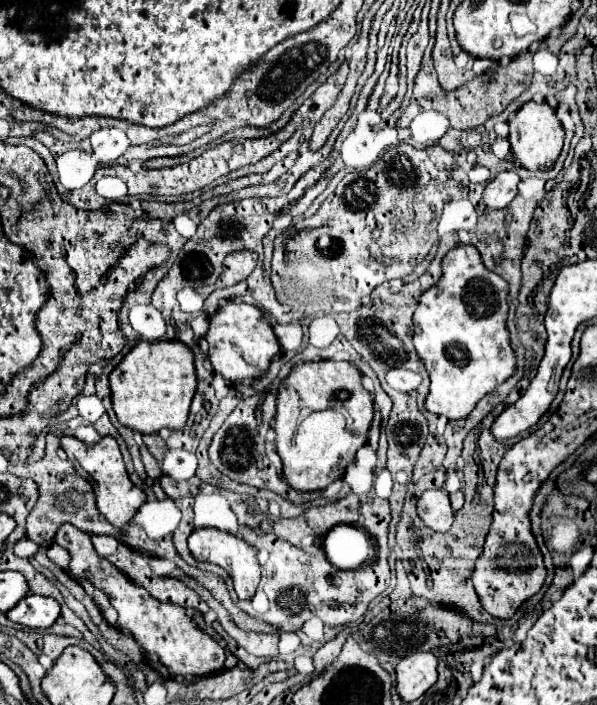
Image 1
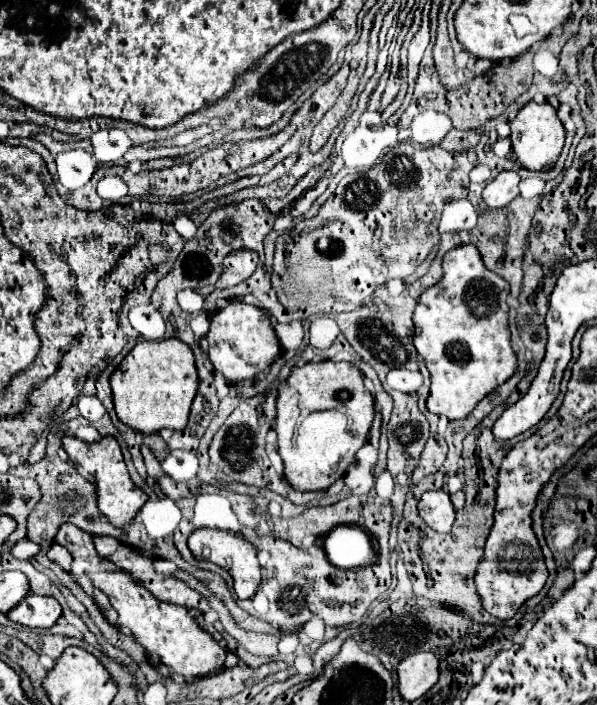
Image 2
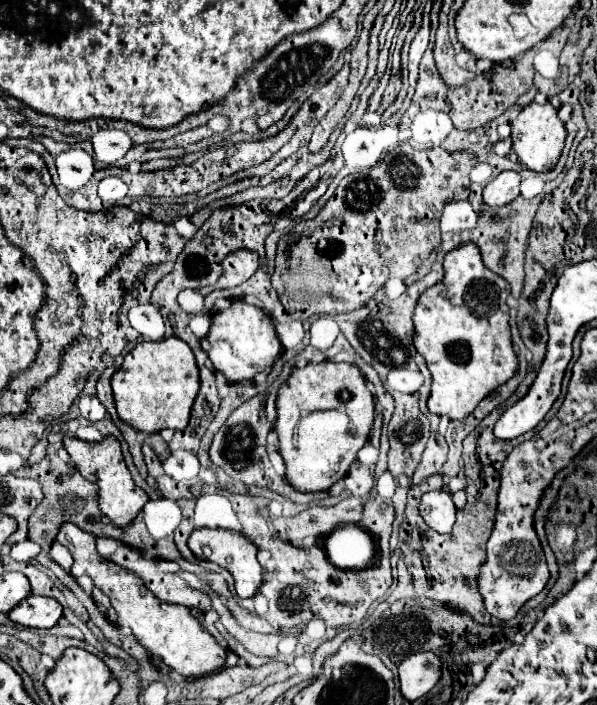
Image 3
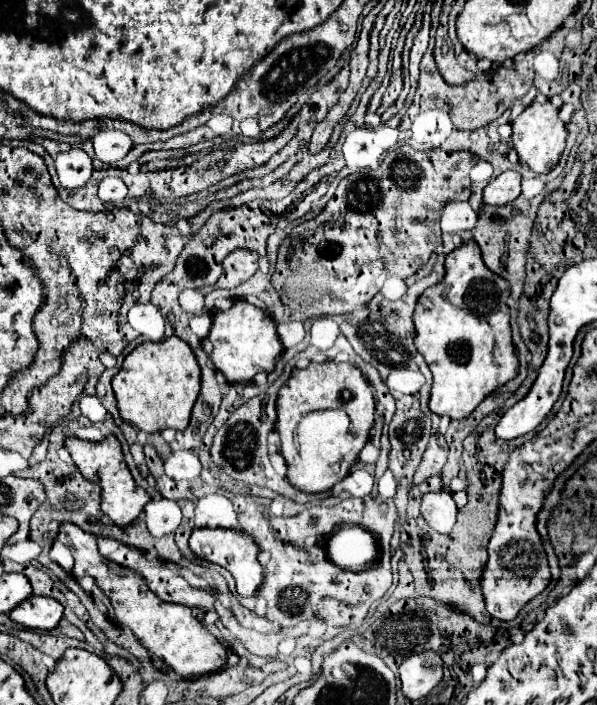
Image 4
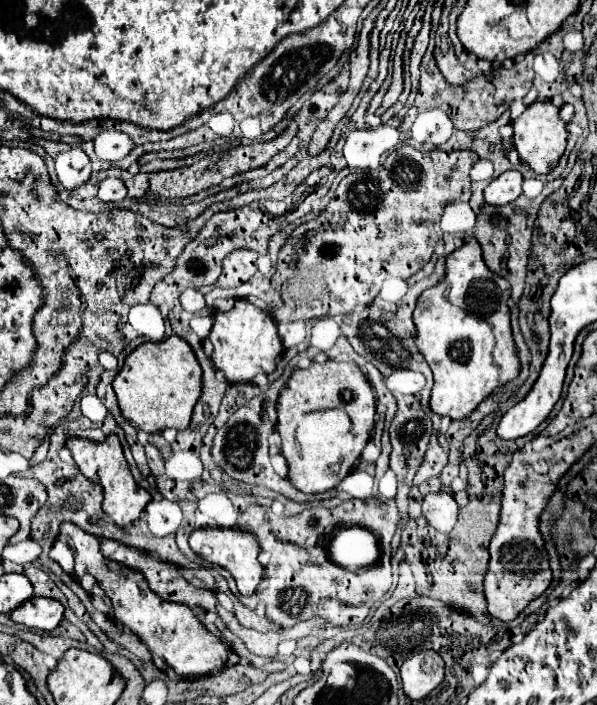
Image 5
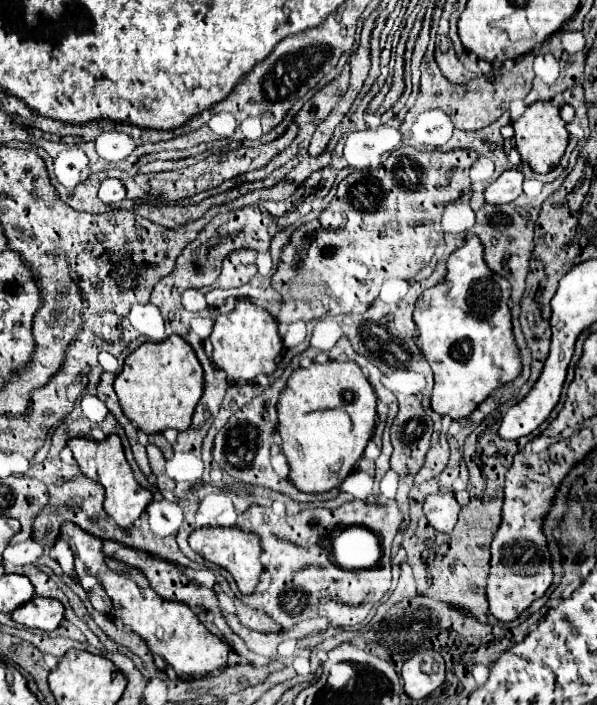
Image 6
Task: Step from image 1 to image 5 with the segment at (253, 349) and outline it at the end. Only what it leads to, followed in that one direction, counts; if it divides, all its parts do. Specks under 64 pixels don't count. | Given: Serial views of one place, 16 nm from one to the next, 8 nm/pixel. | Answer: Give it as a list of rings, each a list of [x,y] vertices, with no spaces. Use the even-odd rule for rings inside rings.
[[[236,300],[232,310],[216,314],[214,326],[212,326],[208,338],[214,346],[212,362],[218,370],[224,372],[224,376],[230,384],[250,382],[260,372],[264,372],[264,374],[274,372],[276,362],[278,362],[280,354],[284,352],[274,318],[266,310],[254,306],[246,300]]]

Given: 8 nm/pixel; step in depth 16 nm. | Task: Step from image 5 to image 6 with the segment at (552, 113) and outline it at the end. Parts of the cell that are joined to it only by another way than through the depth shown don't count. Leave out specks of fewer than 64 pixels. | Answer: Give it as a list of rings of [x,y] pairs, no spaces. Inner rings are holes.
[[[534,102],[526,108],[526,112],[512,122],[514,126],[514,146],[522,158],[534,172],[546,174],[554,170],[568,146],[568,130],[566,122],[560,118],[560,110],[546,102]]]

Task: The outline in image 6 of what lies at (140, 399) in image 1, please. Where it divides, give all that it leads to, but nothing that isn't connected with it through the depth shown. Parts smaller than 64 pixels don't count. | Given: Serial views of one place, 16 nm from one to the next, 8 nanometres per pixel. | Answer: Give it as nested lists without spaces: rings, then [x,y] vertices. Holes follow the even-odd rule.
[[[170,336],[162,342],[144,342],[138,346],[126,358],[122,372],[114,380],[114,390],[124,416],[146,434],[164,432],[166,428],[186,430],[192,422],[194,408],[202,398],[202,388],[202,366],[192,346],[180,336]]]

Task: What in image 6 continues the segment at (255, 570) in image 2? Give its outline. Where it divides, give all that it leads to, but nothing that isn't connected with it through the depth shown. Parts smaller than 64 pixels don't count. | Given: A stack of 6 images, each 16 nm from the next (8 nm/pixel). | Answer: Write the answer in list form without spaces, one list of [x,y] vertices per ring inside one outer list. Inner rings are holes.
[[[200,528],[200,530],[194,530],[190,534],[190,548],[200,554],[204,560],[208,562],[214,562],[222,568],[226,568],[236,584],[238,584],[238,590],[248,596],[254,592],[258,580],[260,580],[260,574],[262,574],[262,564],[260,564],[260,540],[256,534],[252,532],[244,532],[240,528]]]

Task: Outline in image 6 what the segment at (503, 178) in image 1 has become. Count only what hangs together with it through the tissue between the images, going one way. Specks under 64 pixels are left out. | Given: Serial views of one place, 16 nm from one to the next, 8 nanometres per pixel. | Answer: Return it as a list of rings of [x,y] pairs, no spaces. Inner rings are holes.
[[[506,170],[500,174],[500,178],[488,184],[488,188],[484,190],[484,198],[488,204],[494,204],[494,206],[508,204],[522,194],[522,182],[524,182],[522,172]]]

